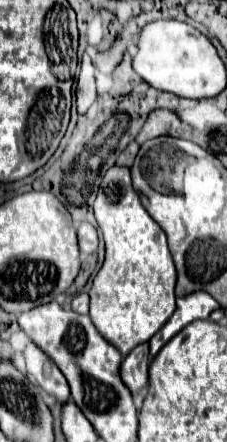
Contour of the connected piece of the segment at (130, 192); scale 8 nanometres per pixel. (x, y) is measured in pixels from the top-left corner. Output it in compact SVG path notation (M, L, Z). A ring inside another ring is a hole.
M112 166L98 188L98 196L94 202L94 216L96 222L102 230L104 242L106 242L106 258L102 268L98 270L92 288L90 288L90 318L98 332L120 350L122 356L126 356L132 348L138 344L148 342L174 314L176 304L174 304L174 284L176 284L176 270L172 256L168 252L168 242L166 234L162 228L150 218L150 214L144 210L140 204L138 194L132 188L132 178L130 170L122 166Z

